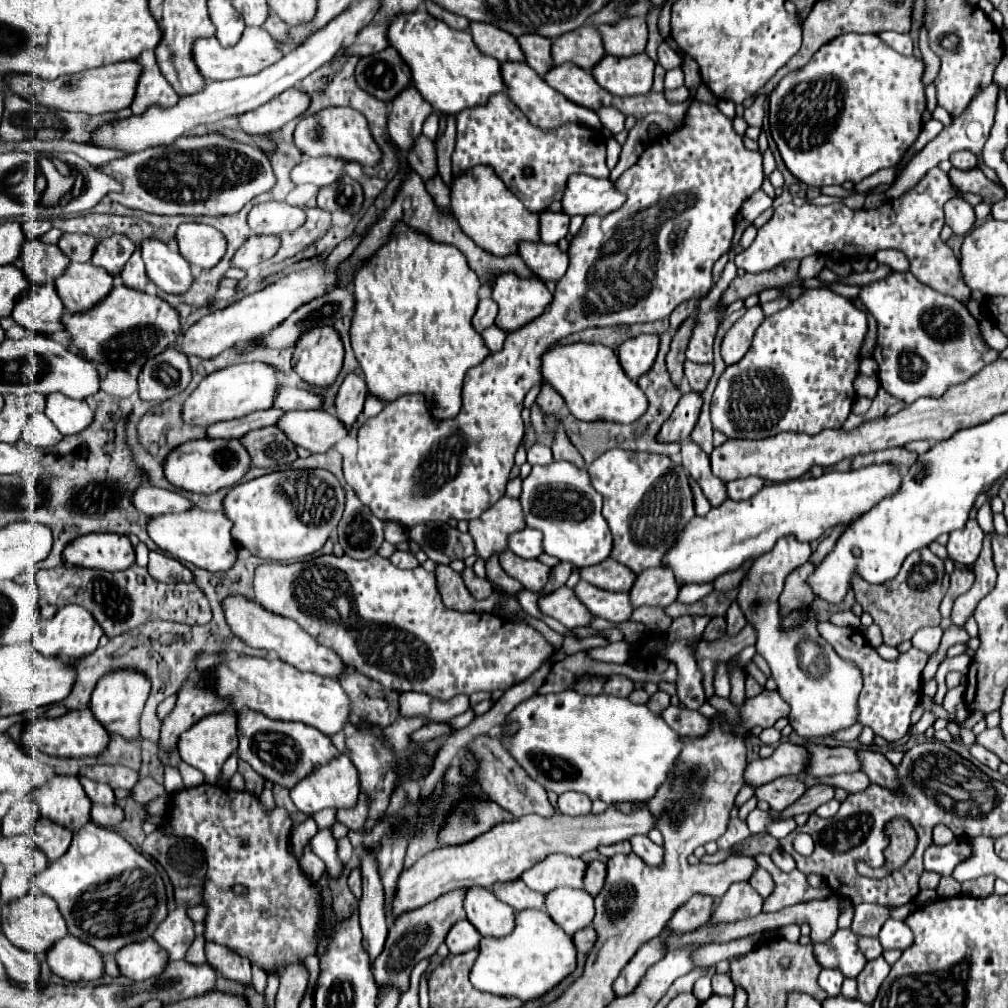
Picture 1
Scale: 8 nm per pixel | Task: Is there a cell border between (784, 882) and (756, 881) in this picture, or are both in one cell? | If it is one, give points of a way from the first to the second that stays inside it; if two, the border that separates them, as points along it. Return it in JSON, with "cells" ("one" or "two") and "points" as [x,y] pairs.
{"cells":"two","points":[[758,866],[761,866],[763,869],[766,869],[771,874],[771,877],[774,881],[773,892],[770,894],[769,898],[764,898]]}

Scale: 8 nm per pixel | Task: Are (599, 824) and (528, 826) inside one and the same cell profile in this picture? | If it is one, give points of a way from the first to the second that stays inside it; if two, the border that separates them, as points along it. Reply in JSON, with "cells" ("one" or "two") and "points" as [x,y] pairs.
{"cells":"one","points":[[563,828]]}

